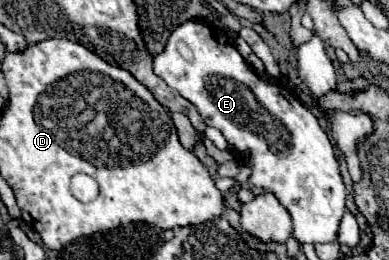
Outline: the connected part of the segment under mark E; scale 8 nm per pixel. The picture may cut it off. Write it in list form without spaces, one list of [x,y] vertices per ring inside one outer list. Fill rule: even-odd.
[[[187,20],[187,24],[181,24],[171,32],[163,54],[153,58],[153,70],[167,82],[167,86],[177,90],[197,108],[207,126],[217,128],[225,136],[229,150],[241,164],[251,166],[249,182],[255,188],[263,188],[263,192],[271,192],[279,204],[287,208],[293,220],[293,236],[299,244],[335,240],[341,216],[345,212],[345,184],[339,174],[339,162],[335,158],[333,144],[329,142],[319,120],[297,98],[293,98],[283,86],[261,78],[245,62],[227,36],[197,20]]]

